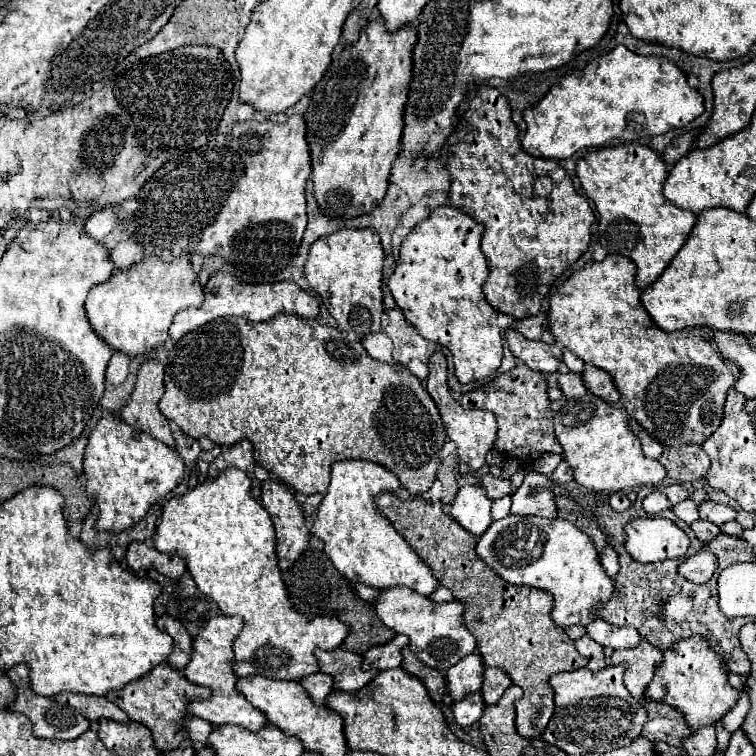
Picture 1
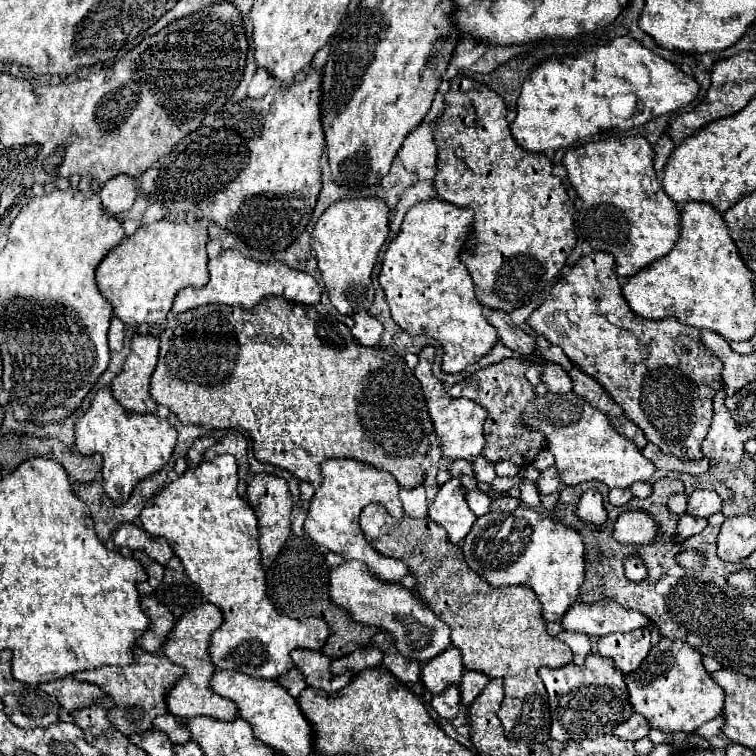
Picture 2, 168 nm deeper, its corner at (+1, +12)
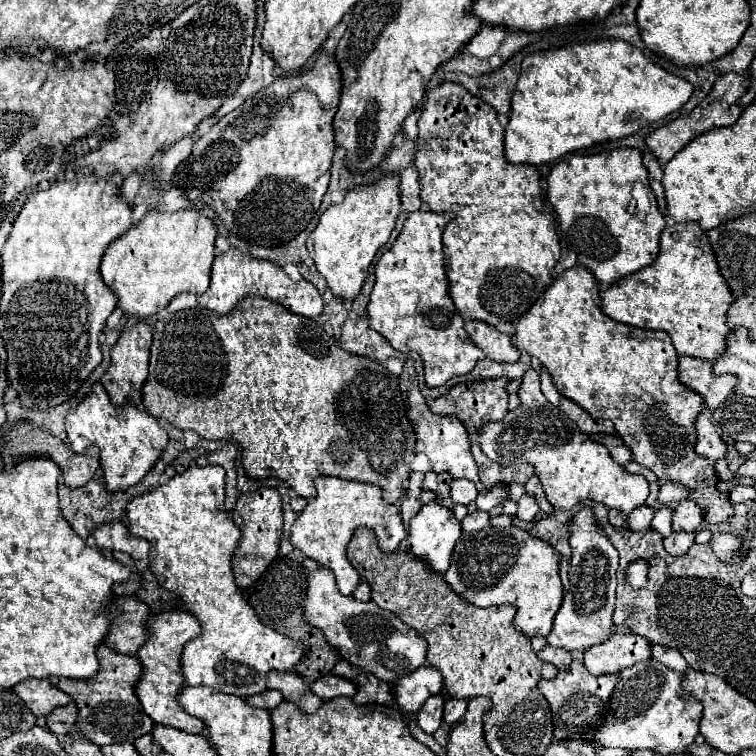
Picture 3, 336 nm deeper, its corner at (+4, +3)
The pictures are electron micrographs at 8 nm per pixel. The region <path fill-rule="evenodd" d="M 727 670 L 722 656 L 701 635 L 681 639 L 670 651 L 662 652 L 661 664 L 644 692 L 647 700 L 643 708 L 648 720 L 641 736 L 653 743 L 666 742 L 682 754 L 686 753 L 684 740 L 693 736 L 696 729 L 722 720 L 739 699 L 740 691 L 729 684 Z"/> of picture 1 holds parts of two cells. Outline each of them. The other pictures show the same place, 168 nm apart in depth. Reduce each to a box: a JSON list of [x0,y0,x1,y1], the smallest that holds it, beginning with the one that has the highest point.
[[644,636,740,729],[641,700,696,754]]

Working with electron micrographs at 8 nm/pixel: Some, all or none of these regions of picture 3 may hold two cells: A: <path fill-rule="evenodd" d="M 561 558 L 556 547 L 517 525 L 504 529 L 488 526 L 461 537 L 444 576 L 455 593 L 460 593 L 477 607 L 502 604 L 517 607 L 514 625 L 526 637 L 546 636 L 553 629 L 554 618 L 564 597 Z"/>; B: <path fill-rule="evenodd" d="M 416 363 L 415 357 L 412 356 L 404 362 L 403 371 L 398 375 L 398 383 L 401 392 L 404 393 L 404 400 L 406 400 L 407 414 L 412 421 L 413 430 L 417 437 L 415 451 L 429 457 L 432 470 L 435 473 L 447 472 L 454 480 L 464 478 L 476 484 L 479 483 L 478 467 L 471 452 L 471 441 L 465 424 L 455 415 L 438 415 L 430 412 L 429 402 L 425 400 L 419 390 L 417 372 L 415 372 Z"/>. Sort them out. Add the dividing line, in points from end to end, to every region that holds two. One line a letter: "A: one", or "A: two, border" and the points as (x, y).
A: one
B: one

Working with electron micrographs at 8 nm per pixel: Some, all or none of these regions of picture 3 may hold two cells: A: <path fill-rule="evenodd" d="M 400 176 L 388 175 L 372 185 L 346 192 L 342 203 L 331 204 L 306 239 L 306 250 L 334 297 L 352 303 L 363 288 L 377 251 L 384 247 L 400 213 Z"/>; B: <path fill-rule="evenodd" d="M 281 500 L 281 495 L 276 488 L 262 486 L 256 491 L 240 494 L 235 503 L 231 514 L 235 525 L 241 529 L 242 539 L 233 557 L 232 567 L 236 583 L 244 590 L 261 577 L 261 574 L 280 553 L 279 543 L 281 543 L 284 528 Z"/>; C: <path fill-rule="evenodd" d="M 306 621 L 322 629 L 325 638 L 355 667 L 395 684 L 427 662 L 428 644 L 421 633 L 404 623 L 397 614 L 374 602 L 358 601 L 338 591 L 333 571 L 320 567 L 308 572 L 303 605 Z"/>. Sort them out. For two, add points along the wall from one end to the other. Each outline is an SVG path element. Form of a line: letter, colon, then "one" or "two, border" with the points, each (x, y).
A: one
B: one
C: one

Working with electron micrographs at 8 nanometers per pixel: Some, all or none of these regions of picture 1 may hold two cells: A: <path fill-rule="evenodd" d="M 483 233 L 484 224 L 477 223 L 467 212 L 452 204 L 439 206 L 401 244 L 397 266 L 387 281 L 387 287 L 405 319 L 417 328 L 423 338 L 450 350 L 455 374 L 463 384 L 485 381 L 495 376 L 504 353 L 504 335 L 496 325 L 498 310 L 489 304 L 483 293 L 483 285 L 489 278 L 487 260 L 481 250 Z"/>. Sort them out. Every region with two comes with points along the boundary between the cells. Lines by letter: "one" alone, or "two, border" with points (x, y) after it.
A: one

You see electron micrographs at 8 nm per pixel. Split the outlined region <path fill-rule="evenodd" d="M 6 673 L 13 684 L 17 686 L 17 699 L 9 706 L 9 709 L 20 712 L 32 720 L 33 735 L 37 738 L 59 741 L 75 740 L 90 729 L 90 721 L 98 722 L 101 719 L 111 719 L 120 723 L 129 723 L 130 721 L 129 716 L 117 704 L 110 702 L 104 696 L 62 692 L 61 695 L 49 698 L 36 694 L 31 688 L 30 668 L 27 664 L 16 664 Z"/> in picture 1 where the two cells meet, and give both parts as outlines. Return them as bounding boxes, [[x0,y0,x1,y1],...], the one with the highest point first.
[[6,664,90,741],[54,692,130,723]]

